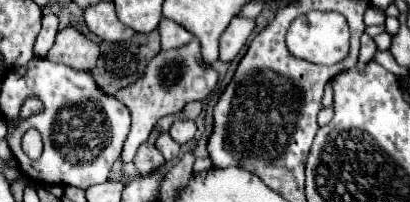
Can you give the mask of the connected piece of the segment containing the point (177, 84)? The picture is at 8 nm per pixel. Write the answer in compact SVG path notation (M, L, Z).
M197 40L177 48L177 50L167 50L159 52L153 60L149 60L149 66L145 68L143 76L129 84L127 88L121 88L117 94L113 94L119 102L123 102L129 112L131 112L131 132L125 140L123 152L121 152L121 162L131 162L137 148L147 140L151 134L153 126L157 124L159 118L167 114L179 114L189 102L195 100L205 100L211 90L215 88L219 80L219 74L203 62L201 58L201 44Z

